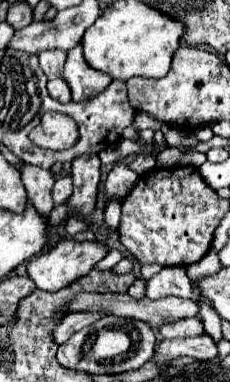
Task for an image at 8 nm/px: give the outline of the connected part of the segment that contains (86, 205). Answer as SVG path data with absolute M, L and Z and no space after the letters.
M96 154L78 156L72 160L72 182L74 194L62 206L54 206L48 214L48 226L58 226L68 218L70 212L92 214L96 204L96 192L100 182L100 160Z

